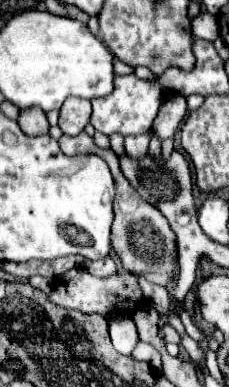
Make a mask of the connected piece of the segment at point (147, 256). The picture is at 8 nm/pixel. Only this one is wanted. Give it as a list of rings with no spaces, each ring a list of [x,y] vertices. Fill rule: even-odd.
[[[80,132],[74,138],[62,136],[58,142],[60,142],[60,148],[64,150],[64,154],[92,152],[92,154],[100,154],[106,160],[106,164],[110,166],[110,172],[114,176],[114,182],[116,182],[116,216],[112,222],[112,236],[110,236],[112,250],[118,254],[126,272],[130,272],[134,276],[144,276],[148,282],[152,282],[156,286],[166,286],[174,278],[176,258],[178,258],[176,234],[170,230],[168,220],[160,214],[160,210],[156,210],[152,204],[148,204],[144,198],[140,198],[140,194],[136,194],[136,190],[132,190],[132,186],[126,182],[126,178],[118,166],[118,156],[112,150],[98,148],[86,132]]]

